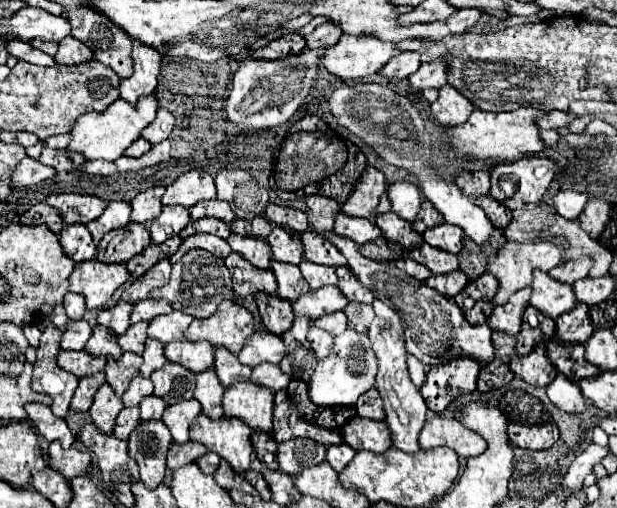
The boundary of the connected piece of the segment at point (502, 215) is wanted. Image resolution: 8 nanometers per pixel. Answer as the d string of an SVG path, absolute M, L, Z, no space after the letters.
M478 196L476 204L486 212L486 216L490 218L490 222L496 228L506 228L512 220L512 212L498 200L494 200L492 196Z

